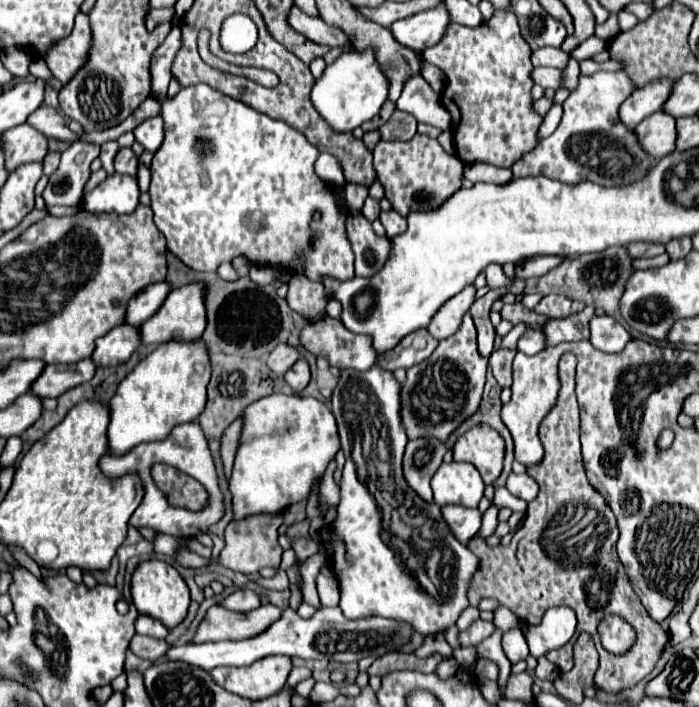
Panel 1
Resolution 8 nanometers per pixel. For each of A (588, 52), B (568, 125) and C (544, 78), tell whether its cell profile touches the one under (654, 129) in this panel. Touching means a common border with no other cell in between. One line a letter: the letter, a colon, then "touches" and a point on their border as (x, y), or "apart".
A: apart
B: touches (643, 147)
C: apart

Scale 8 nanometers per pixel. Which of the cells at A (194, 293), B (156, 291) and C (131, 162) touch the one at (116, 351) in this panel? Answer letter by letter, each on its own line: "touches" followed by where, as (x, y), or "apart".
A: touches (140, 335)
B: touches (131, 324)
C: apart

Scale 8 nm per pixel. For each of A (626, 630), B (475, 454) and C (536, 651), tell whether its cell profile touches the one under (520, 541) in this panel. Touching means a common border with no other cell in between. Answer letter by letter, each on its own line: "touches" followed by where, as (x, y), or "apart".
A: touches (627, 622)
B: apart
C: touches (553, 607)

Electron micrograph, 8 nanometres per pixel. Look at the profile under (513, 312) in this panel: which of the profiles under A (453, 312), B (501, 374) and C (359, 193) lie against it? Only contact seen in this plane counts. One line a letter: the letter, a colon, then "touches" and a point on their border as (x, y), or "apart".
A: apart
B: apart
C: apart

